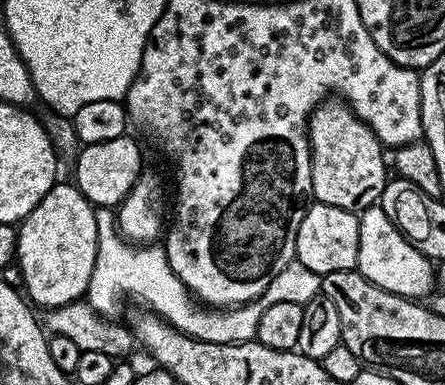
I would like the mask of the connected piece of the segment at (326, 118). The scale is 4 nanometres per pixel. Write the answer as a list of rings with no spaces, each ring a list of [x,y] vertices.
[[[328,99],[312,110],[308,119],[308,145],[312,148],[311,196],[319,204],[342,207],[359,214],[379,202],[384,186],[390,180],[386,149],[376,138],[374,130],[347,104]]]

